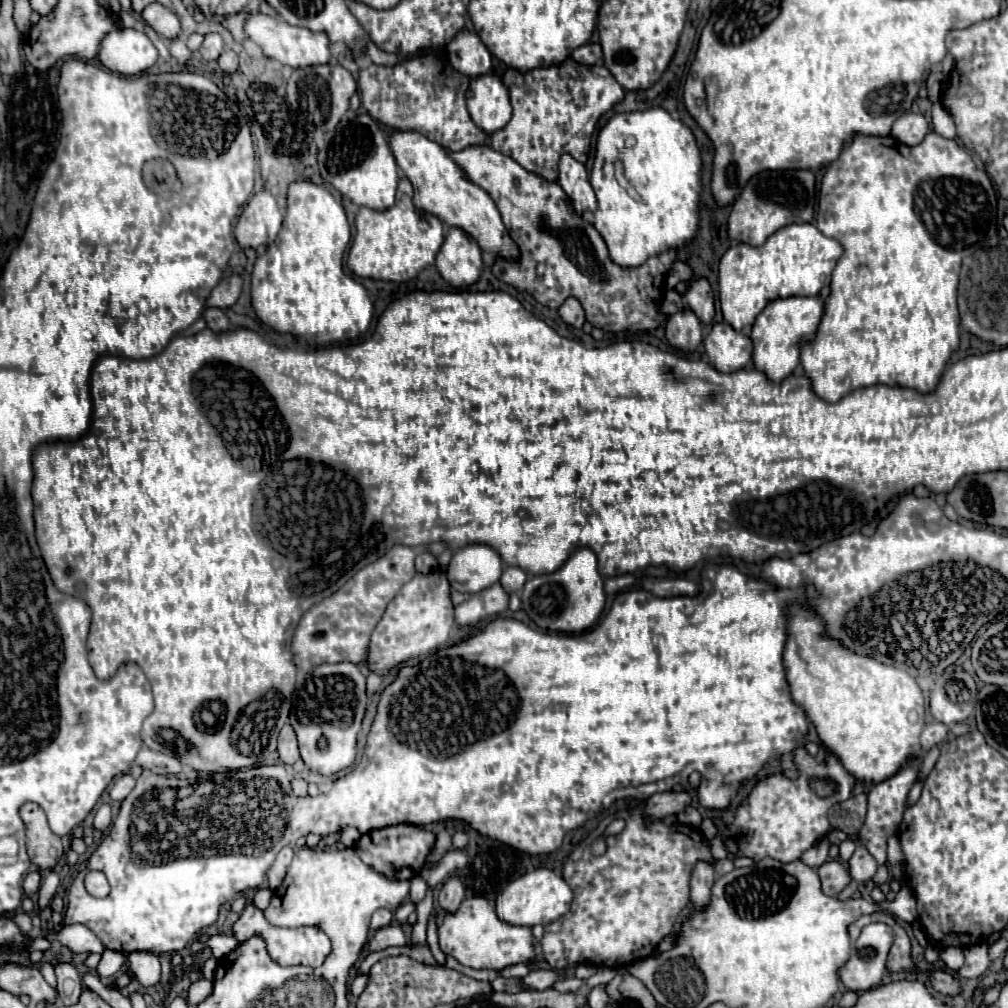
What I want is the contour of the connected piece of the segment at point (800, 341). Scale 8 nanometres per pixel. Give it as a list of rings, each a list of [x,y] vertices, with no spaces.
[[[788,297],[768,303],[766,309],[756,317],[750,335],[754,343],[752,359],[756,369],[766,373],[774,383],[784,381],[800,363],[802,345],[814,339],[822,315],[824,315],[824,301],[820,297]]]

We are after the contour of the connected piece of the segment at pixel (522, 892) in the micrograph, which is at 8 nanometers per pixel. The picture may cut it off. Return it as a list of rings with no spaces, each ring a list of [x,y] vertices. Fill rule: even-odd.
[[[538,868],[514,879],[496,899],[496,913],[502,921],[512,925],[548,925],[562,917],[572,903],[572,889],[559,874],[547,868]]]

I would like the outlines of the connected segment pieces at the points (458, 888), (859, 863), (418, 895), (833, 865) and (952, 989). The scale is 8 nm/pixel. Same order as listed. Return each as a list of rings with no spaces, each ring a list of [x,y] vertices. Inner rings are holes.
[[[450,875],[444,883],[444,887],[440,889],[440,895],[438,895],[438,903],[444,911],[450,911],[454,913],[458,909],[458,905],[462,903],[464,899],[464,885],[460,881],[460,877],[456,875]]]
[[[856,845],[856,851],[854,851],[854,855],[850,857],[850,861],[848,861],[850,875],[852,875],[858,883],[864,883],[864,881],[868,881],[868,879],[874,877],[876,867],[878,867],[878,863],[876,863],[876,859],[866,851],[866,847]]]
[[[414,877],[410,881],[410,901],[412,903],[420,903],[426,895],[426,883],[420,877]]]
[[[840,861],[822,863],[818,867],[818,875],[820,875],[820,881],[822,881],[822,891],[828,897],[836,897],[850,883],[850,875]]]
[[[934,971],[932,973],[932,987],[942,995],[954,995],[954,993],[960,991],[960,985],[958,985],[956,977],[952,977],[944,971]]]

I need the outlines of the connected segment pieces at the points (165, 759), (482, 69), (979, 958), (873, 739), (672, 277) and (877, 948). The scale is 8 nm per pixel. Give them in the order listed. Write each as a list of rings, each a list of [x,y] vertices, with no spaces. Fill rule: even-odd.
[[[142,747],[136,755],[136,763],[144,769],[150,769],[158,775],[172,775],[182,771],[182,763],[170,755],[162,755],[158,751],[152,751],[148,747]]]
[[[460,31],[446,47],[446,55],[450,65],[470,79],[492,71],[492,55],[474,31]]]
[[[976,943],[976,945],[968,947],[968,961],[958,971],[958,975],[960,977],[978,977],[988,969],[988,965],[990,965],[988,945],[986,943]]]
[[[796,605],[796,607],[790,609],[790,615],[788,615],[788,643],[786,643],[786,649],[784,649],[784,667],[786,667],[786,677],[788,677],[788,683],[790,683],[792,699],[806,711],[806,715],[810,717],[810,721],[814,723],[816,731],[818,731],[822,743],[840,759],[840,763],[846,767],[846,771],[856,781],[862,781],[862,783],[880,783],[880,781],[886,781],[892,775],[896,775],[904,765],[908,765],[914,759],[918,761],[924,755],[924,749],[920,745],[920,733],[924,729],[924,697],[922,697],[922,691],[920,691],[916,679],[912,675],[908,675],[906,671],[900,671],[896,667],[878,663],[878,661],[874,661],[870,657],[856,655],[856,653],[844,649],[840,645],[840,641],[826,637],[824,635],[824,623],[822,623],[822,619],[812,609],[808,609],[806,605]]]
[[[676,261],[674,263],[674,267],[672,267],[672,271],[668,273],[668,279],[666,279],[666,285],[670,287],[670,289],[674,289],[674,285],[678,283],[678,281],[690,281],[692,279],[692,269],[688,267],[688,265],[684,265],[684,263],[680,263],[680,261]]]
[[[870,923],[862,929],[848,963],[838,971],[846,989],[860,993],[882,983],[892,941],[894,933],[884,923]]]

